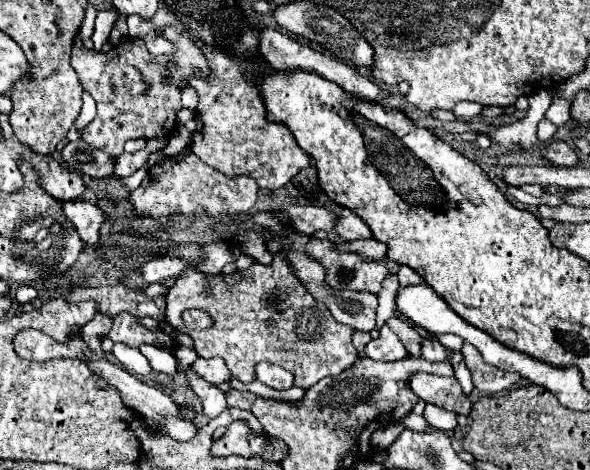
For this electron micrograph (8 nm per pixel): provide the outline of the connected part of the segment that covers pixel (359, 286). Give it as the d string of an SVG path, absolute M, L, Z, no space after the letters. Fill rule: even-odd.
M310 241L306 255L326 269L324 283L330 289L370 291L380 295L382 281L390 275L384 263L368 261L356 253L340 253L334 249L332 241Z

